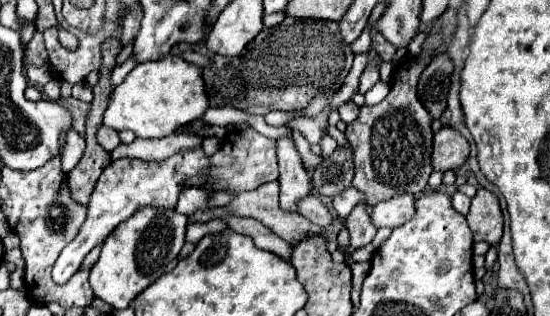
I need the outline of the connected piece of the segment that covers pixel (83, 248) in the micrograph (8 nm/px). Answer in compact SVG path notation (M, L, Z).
M254 129L230 131L230 141L222 143L214 157L206 157L202 147L196 151L180 151L164 161L142 161L142 159L116 159L100 175L87 207L87 218L80 227L76 239L66 245L54 263L52 279L56 283L66 283L80 267L86 253L90 253L98 243L102 243L112 229L126 221L144 205L154 207L176 207L180 189L184 187L206 187L208 191L250 191L262 183L278 179L276 163L276 143Z

